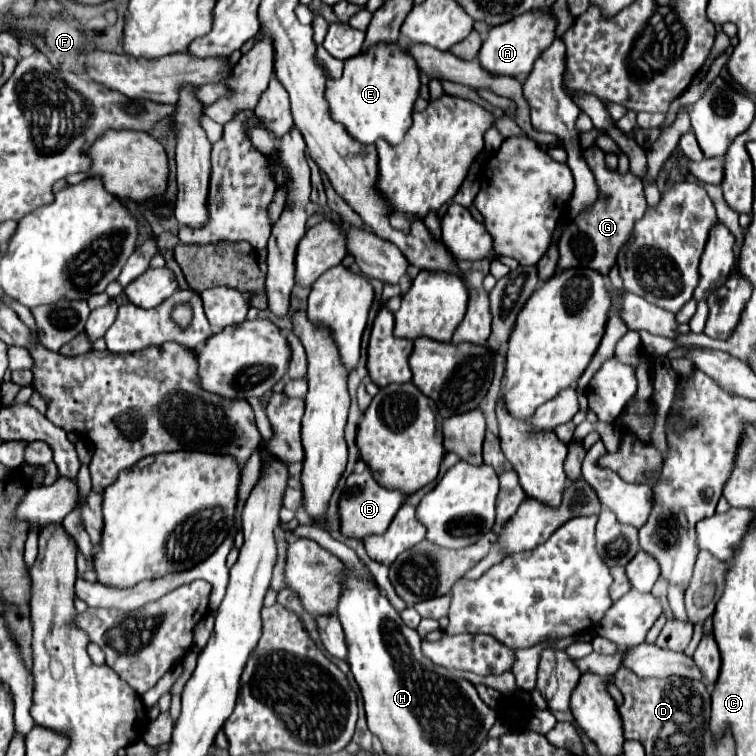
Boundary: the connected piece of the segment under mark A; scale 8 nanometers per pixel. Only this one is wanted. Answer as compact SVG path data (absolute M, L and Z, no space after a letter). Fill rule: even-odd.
M532 10L520 18L512 18L512 22L504 22L504 26L494 26L478 52L478 62L492 76L510 76L522 80L532 72L538 56L552 44L554 28L556 22L544 10Z

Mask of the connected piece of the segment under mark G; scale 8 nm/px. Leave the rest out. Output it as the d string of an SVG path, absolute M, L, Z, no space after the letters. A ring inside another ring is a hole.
M590 146L588 150L584 150L584 160L586 160L586 164L590 166L590 170L596 178L598 198L588 210L582 210L562 230L560 240L558 240L560 260L558 260L556 270L564 272L564 270L570 270L570 268L584 266L584 268L592 268L592 270L600 272L602 276L608 276L610 268L616 262L618 250L628 240L634 222L644 216L648 204L646 204L646 198L644 198L642 180L638 176L634 176L632 172L620 174L618 170L610 170L604 162L604 152L600 148Z

